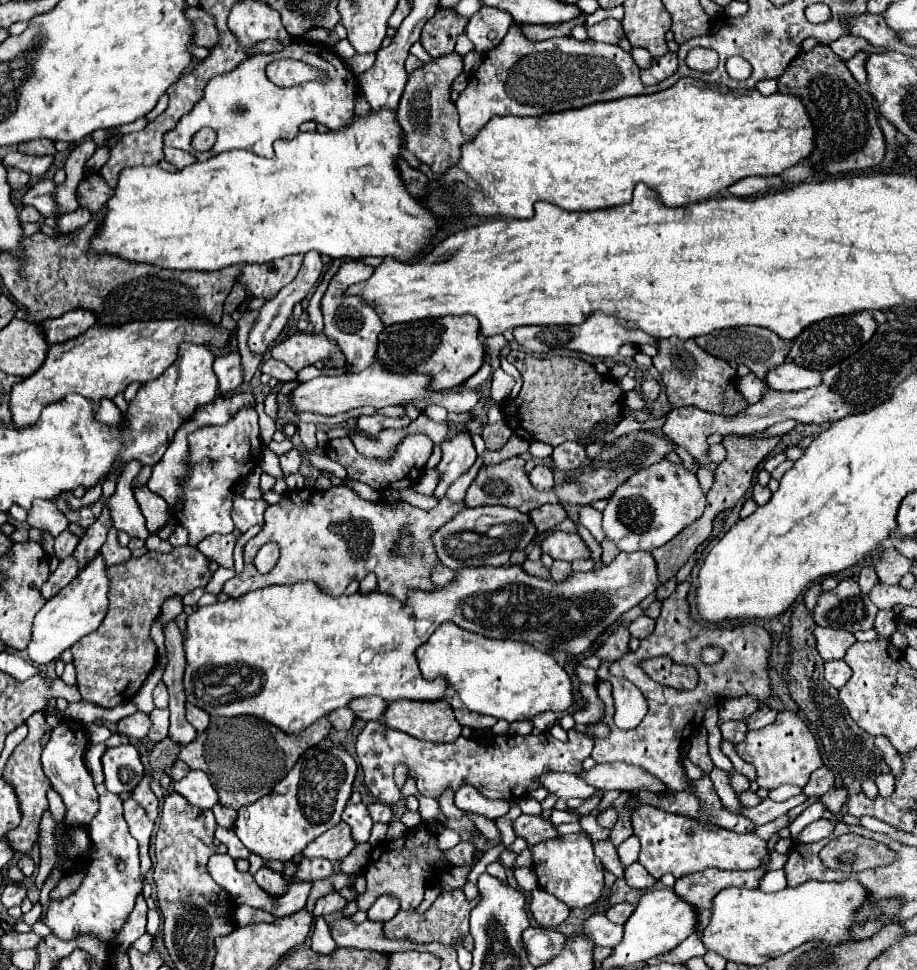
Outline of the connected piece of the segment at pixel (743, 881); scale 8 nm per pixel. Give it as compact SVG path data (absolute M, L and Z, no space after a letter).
M706 869L694 875L680 877L674 883L674 893L690 903L698 915L698 931L696 935L704 931L708 919L710 919L710 905L718 891L726 887L744 887L744 889L756 889L760 877L764 875L764 869L752 869L752 871L718 871L718 869Z

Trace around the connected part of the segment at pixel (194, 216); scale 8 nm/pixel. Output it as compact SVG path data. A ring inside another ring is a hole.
M380 111L380 113L370 113L368 117L354 117L354 123L346 131L328 131L328 133L298 133L290 141L276 141L274 143L274 157L258 157L248 151L228 151L220 153L204 163L194 163L188 165L176 173L168 173L158 167L130 167L120 173L118 187L114 189L114 195L106 201L106 213L104 219L98 225L98 231L94 239L90 241L90 251L98 255L108 255L108 257L120 257L132 263L150 263L158 265L164 269L178 269L178 271L216 271L224 269L228 265L246 265L246 263L270 263L274 259L294 255L294 253L308 253L308 251L318 251L322 255L330 257L352 257L352 259L362 259L366 255L380 255L380 257L394 257L398 261L408 261L412 259L418 251L428 247L428 239L434 235L438 223L436 219L420 205L412 195L408 195L402 187L402 181L398 179L396 171L396 157L400 155L400 135L402 127L396 121L394 111Z

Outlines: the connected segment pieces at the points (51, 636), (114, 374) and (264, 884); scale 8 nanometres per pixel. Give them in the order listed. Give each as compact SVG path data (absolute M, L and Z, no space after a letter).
M100 553L78 573L74 583L70 583L66 591L60 591L56 597L48 599L48 603L36 615L34 635L26 649L30 659L34 663L50 663L58 659L66 649L70 649L78 639L96 631L108 611L108 587L110 587L108 565Z
M160 319L160 321L146 321L146 323L126 323L122 327L90 327L86 333L64 341L56 343L48 349L48 357L44 365L24 381L12 387L12 397L10 397L10 411L12 411L12 421L16 429L32 427L40 419L40 413L46 405L62 401L68 393L78 393L86 399L90 399L94 405L100 405L102 399L114 399L118 393L124 393L124 389L130 383L148 383L150 379L158 379L174 361L176 361L176 351L178 345L184 341L190 343L202 343L202 345L214 345L222 347L230 337L230 331L224 327L210 327L202 325L196 321L170 321L170 319Z
M262 867L254 875L254 879L270 895L282 895L282 891L286 891L286 887L290 885L290 879L282 879L282 873L280 871L272 871L268 867Z

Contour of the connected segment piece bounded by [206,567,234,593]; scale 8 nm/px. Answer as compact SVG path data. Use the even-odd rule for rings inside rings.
M220 567L220 569L212 575L210 583L206 585L206 591L210 591L210 593L220 593L222 587L224 587L224 583L226 583L228 579L232 579L232 577L234 577L234 569L224 569L224 567Z

